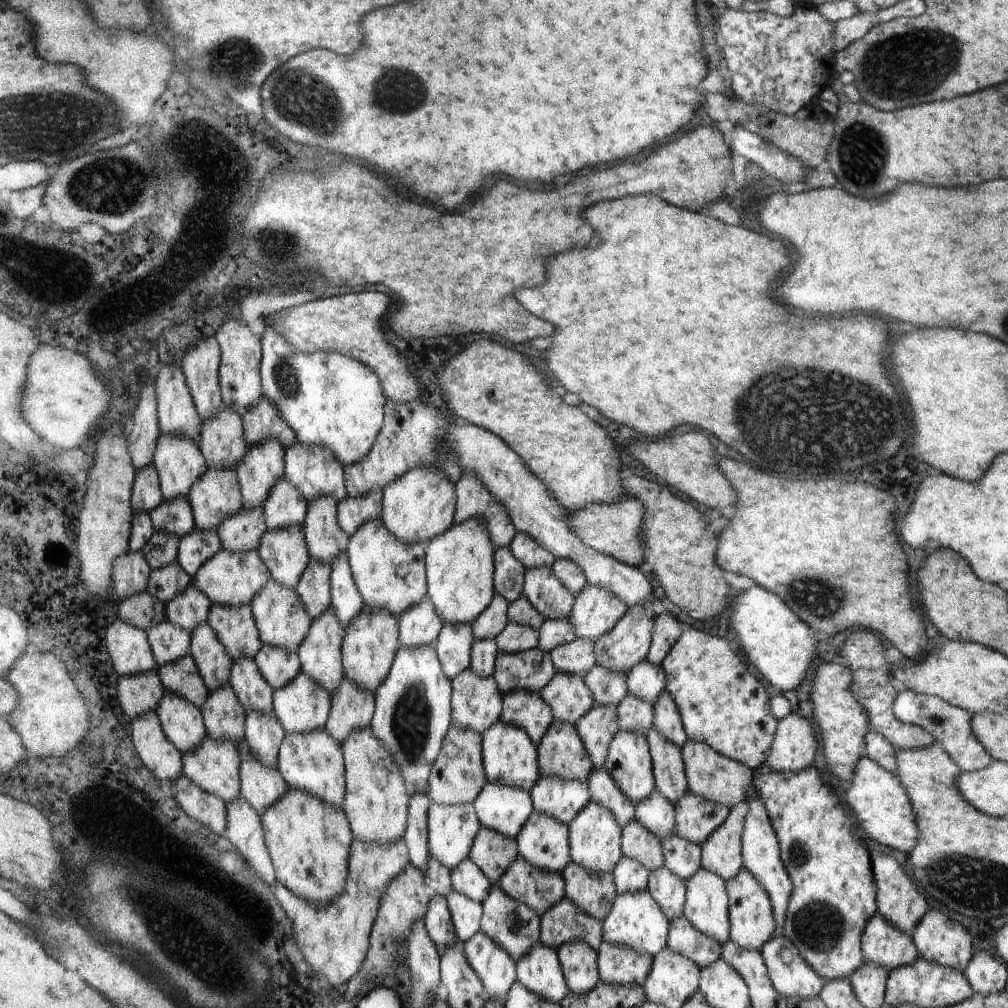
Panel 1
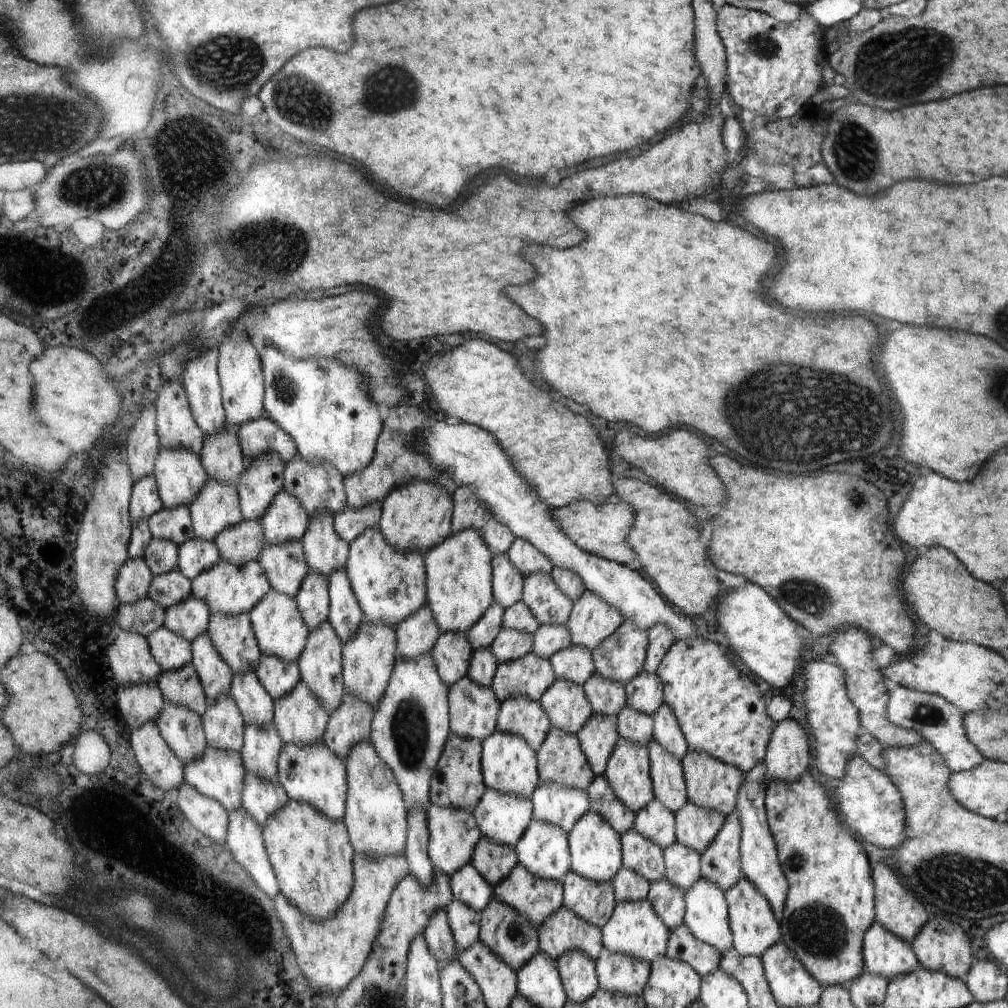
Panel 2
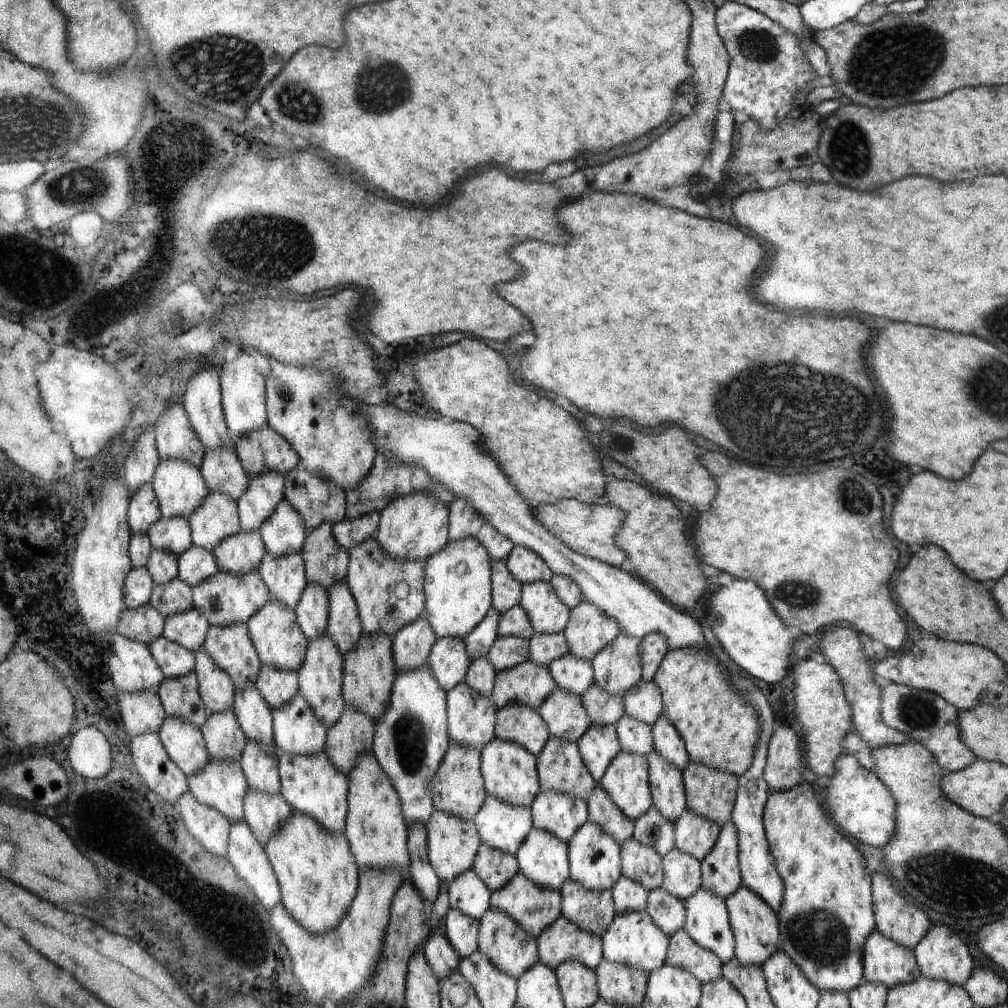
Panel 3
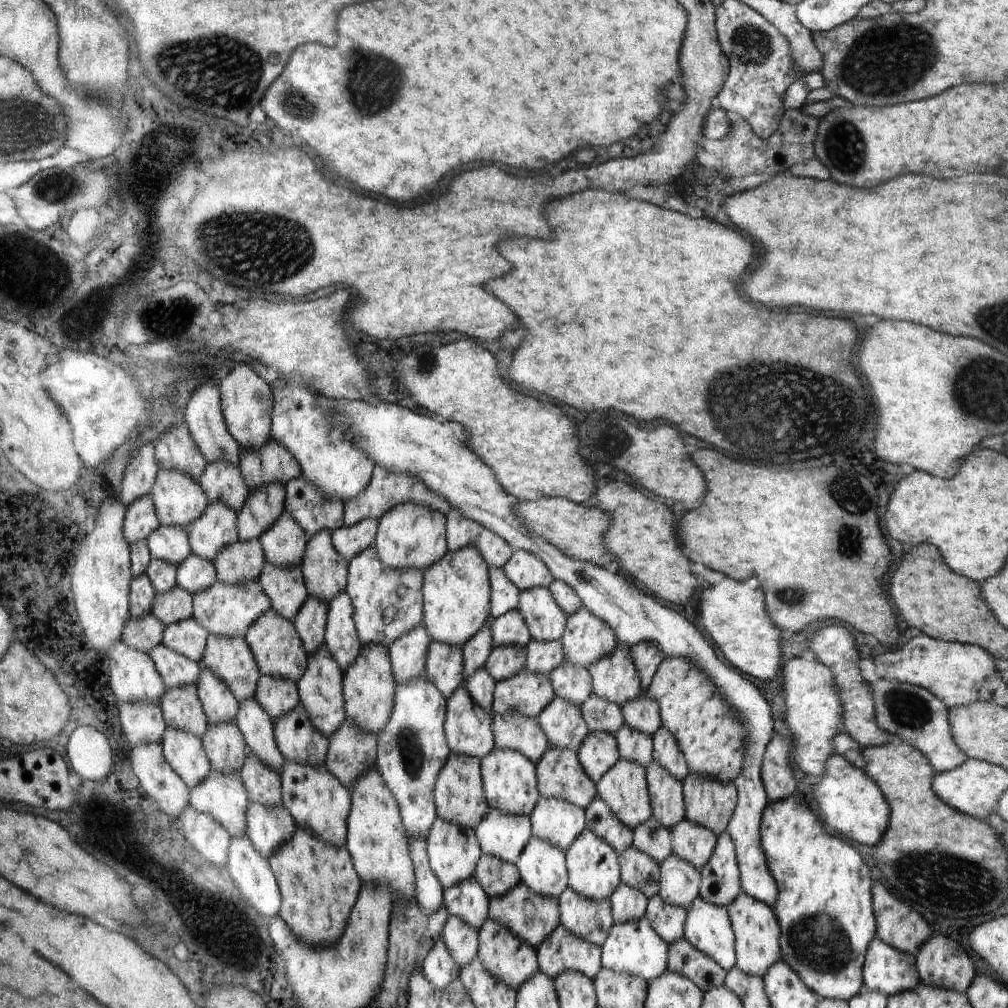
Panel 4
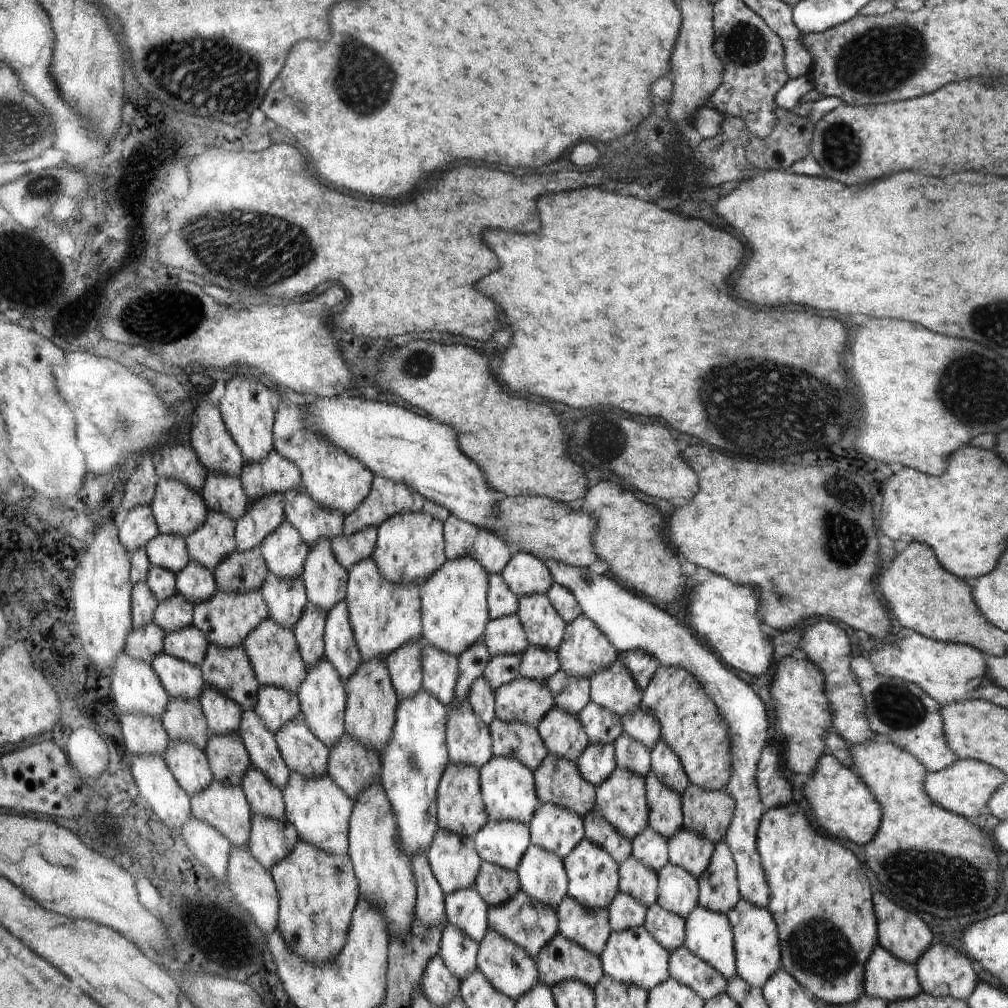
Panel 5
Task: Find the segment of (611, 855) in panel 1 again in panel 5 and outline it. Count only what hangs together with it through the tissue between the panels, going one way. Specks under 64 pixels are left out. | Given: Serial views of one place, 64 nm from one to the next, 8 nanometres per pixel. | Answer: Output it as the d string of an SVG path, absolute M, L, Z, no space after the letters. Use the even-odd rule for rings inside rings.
M582 838L582 846L578 846L578 850L574 850L574 854L568 853L565 858L565 870L569 877L568 894L572 895L579 903L582 903L589 909L603 908L607 910L607 906L612 904L613 898L620 892L620 866L610 856L607 850L604 850L599 844L592 842L589 838Z

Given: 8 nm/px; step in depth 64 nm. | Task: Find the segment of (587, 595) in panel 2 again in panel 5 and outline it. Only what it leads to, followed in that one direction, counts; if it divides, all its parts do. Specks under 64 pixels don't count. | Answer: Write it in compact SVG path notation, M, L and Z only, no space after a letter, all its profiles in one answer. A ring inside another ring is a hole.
M580 613L564 632L564 640L557 648L557 655L560 659L560 669L564 669L568 674L577 677L588 677L597 670L609 667L618 660L620 656L617 648L611 643L597 626L597 624L584 613Z

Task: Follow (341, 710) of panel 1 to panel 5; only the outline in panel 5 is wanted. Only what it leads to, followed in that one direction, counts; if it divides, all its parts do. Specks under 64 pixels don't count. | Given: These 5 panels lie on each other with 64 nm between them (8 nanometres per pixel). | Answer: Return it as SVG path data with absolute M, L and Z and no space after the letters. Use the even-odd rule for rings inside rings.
M350 733L342 734L331 746L328 775L356 803L357 794L366 785L380 783L379 755Z

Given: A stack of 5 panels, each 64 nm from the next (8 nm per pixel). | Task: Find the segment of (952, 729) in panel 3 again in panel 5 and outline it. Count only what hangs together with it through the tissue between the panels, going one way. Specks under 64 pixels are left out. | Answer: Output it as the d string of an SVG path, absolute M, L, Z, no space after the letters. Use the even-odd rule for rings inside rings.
M878 674L860 682L865 714L871 729L879 738L890 740L896 747L916 755L925 764L928 772L948 769L960 760L947 742L942 706L922 690L922 687Z

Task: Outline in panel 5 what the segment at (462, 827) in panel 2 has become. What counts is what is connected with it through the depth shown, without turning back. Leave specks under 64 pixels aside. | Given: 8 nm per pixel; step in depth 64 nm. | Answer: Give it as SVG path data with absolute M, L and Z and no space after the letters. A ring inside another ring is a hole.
M442 826L434 833L426 856L445 896L474 885L483 861L473 837L463 837Z

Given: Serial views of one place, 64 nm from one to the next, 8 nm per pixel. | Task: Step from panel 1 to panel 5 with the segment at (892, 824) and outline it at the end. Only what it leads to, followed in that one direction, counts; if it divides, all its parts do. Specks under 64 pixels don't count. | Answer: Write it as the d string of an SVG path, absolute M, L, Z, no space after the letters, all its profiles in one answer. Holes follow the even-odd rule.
M830 754L819 759L817 770L810 777L812 780L804 786L804 796L811 804L818 824L832 836L852 840L860 846L874 841L882 826L883 810L863 778Z

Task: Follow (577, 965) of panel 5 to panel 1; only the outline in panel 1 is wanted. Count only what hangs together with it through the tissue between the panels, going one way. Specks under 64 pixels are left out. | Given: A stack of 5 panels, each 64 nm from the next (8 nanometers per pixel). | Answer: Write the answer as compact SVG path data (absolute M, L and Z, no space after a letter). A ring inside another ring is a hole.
M564 897L554 908L541 916L540 942L554 950L568 942L584 942L598 952L604 938L603 922L580 910L572 900Z

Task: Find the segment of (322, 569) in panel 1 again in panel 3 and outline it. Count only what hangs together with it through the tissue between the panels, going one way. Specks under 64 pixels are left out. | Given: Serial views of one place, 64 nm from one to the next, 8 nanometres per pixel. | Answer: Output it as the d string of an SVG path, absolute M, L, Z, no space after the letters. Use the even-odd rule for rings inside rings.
M307 583L295 606L297 621L309 640L327 630L329 598L327 588L320 583Z

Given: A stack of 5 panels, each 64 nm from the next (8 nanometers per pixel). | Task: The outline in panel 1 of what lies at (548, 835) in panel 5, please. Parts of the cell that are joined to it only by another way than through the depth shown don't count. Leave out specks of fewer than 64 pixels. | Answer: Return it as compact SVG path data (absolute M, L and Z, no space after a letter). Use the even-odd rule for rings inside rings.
M556 776L539 777L530 794L534 812L548 814L566 826L591 801L587 783L560 780Z

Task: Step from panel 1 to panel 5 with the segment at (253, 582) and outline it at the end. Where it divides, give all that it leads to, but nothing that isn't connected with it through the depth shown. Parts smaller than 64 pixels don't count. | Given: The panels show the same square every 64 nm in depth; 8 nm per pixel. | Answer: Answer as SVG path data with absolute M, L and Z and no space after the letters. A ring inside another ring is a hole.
M218 589L209 599L195 604L195 625L200 627L212 643L233 647L244 643L245 638L269 617L269 606L260 590L235 593Z

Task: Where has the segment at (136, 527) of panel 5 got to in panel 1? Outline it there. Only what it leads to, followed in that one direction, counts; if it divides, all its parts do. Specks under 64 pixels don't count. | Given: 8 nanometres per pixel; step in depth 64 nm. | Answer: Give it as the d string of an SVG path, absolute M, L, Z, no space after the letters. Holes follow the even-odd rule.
M155 463L138 470L137 481L133 492L135 512L152 512L166 500L159 470Z

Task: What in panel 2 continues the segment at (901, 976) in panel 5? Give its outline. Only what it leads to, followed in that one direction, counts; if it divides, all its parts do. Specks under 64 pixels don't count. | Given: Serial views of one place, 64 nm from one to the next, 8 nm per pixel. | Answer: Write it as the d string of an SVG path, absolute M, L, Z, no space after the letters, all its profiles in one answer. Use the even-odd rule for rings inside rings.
M873 922L862 943L864 972L886 977L887 980L917 969L917 954L912 943L894 936L879 922Z

